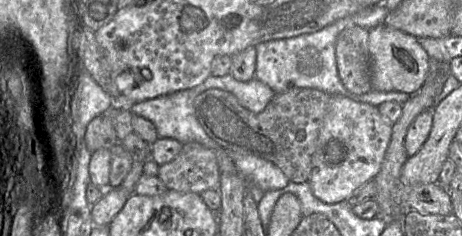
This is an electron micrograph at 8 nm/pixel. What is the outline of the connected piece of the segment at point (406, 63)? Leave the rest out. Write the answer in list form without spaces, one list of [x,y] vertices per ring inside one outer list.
[[[382,23],[369,30],[372,89],[381,92],[405,92],[414,94],[424,84],[430,65],[430,57],[417,37]]]

